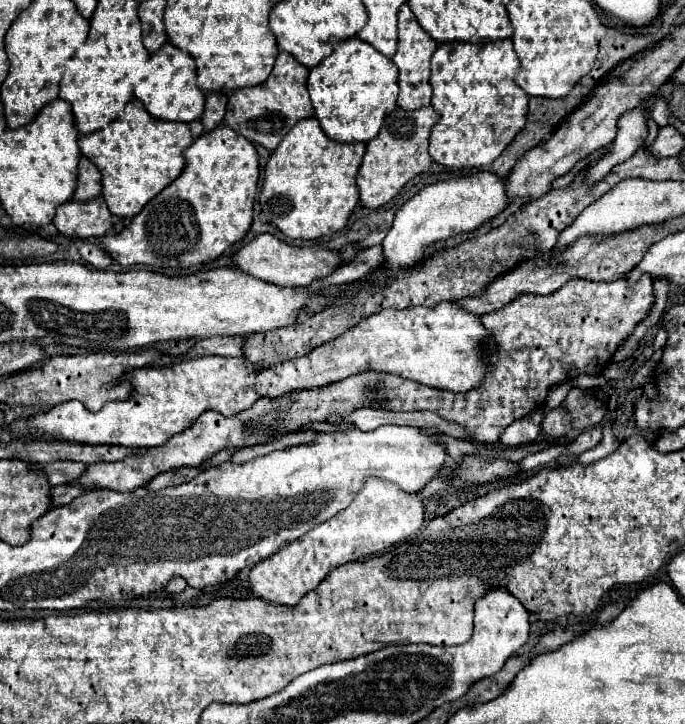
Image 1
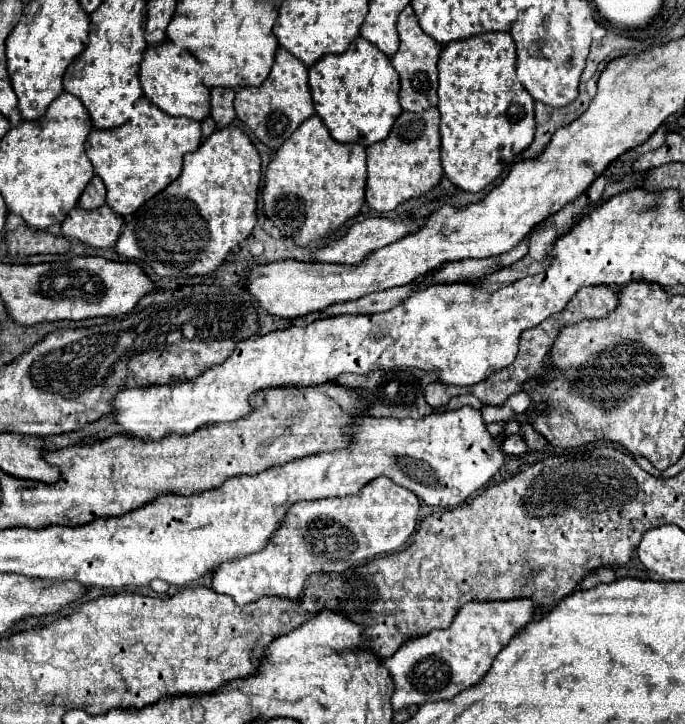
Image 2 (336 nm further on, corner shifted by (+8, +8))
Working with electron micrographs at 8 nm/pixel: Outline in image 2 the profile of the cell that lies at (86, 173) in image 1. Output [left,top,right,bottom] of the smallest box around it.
[79,175,105,209]

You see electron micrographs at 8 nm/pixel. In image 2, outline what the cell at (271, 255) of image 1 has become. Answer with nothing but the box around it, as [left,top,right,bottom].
[313,217,419,265]

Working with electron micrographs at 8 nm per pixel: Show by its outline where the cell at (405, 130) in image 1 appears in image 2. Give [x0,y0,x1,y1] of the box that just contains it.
[365,107,443,213]

